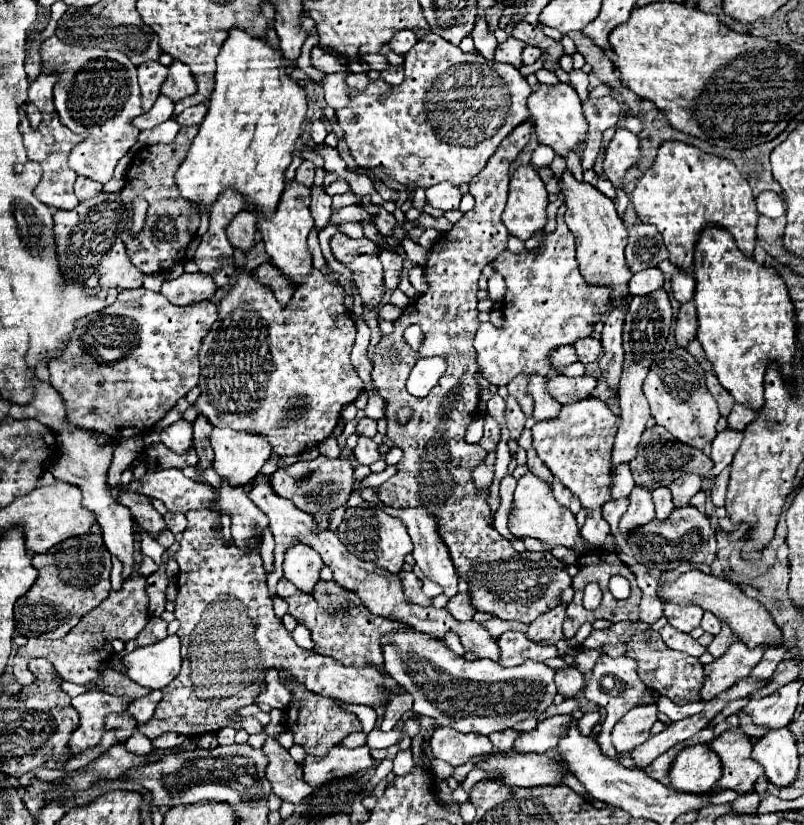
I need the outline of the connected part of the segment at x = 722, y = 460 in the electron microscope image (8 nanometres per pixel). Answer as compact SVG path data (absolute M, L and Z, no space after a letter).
M725 429L723 433L719 433L715 439L713 439L713 443L711 443L711 461L715 463L713 465L713 469L711 469L711 473L707 473L705 475L705 479L709 479L709 481L713 481L727 465L731 465L731 461L733 461L733 455L737 453L737 449L739 449L739 445L741 445L741 439L743 439L743 433L739 433L739 431L733 431L733 429Z

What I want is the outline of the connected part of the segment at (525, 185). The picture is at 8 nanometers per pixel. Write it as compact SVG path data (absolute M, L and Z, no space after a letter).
M531 165L519 167L511 177L509 199L503 211L503 223L509 235L527 241L547 223L547 191Z

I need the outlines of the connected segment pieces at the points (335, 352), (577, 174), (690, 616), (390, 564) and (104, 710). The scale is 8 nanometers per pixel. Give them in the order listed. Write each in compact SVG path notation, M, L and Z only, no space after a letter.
M319 269L311 271L311 275L307 277L303 289L295 289L295 295L293 295L293 299L291 299L287 309L281 309L281 305L277 303L275 295L271 293L269 287L259 285L251 273L241 271L235 287L221 301L221 305L219 305L219 319L213 325L211 333L205 337L205 341L201 345L201 351L199 351L199 363L201 363L199 389L201 389L201 395L195 401L197 413L207 417L207 421L213 427L229 427L229 429L235 429L235 431L259 433L261 437L267 437L267 441L273 447L273 453L279 455L279 457L299 455L303 451L309 451L309 449L317 447L321 441L325 441L333 433L333 429L337 427L337 421L341 419L341 409L345 405L353 403L359 397L359 393L363 391L363 381L357 377L357 373L355 373L355 369L351 365L351 359L349 359L353 343L355 343L355 323L351 319L351 313L347 313L347 309L345 309L345 291L343 291L341 285L325 279L325 275Z
M569 155L567 157L567 171L577 179L577 181L583 181L583 169L581 169L581 161L577 159L577 155Z
M665 603L665 617L681 633L689 633L701 625L703 609L697 605L673 605Z
M347 507L343 523L337 527L337 535L355 557L363 561L375 561L375 565L391 573L399 573L405 563L405 555L411 553L411 537L407 527L403 521L399 521L399 517L387 515L381 507Z
M95 689L75 697L71 701L71 705L79 711L81 725L71 735L73 755L97 745L101 735L103 735L105 715L127 711L129 703L131 701L127 697L115 697L115 695L109 695L109 693L103 693L103 691L95 691Z

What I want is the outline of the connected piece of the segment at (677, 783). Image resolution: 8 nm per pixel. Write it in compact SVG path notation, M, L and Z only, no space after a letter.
M693 745L677 755L669 775L671 787L683 793L707 793L719 781L723 769L719 757L707 745Z

